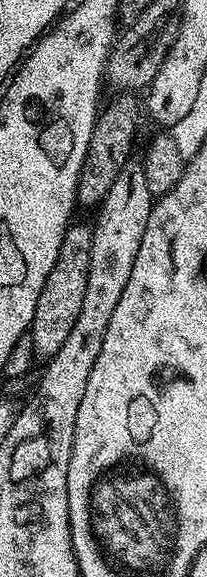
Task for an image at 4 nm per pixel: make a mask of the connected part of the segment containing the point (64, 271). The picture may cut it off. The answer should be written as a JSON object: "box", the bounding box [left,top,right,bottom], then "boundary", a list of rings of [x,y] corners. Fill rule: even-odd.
{"box":[28,223,94,362],"boundary":[[[71,223],[64,234],[60,254],[56,254],[56,266],[52,266],[52,274],[44,276],[44,290],[40,290],[40,298],[36,298],[36,314],[32,314],[28,335],[32,338],[35,357],[42,362],[51,360],[60,351],[60,346],[64,346],[72,326],[76,326],[76,318],[80,318],[80,306],[84,306],[94,230],[89,223],[78,223]]]}

